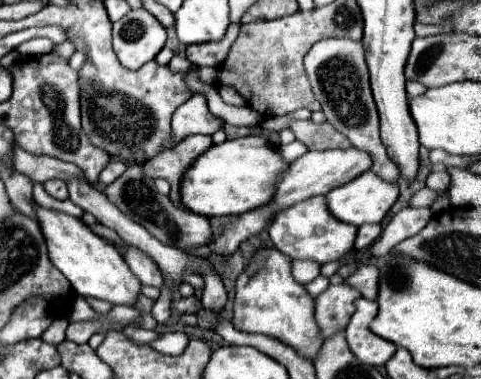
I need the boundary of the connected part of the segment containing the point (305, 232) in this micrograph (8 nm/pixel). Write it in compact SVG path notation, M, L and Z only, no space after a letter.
M323 195L311 197L307 201L295 203L289 209L279 211L275 215L275 221L269 225L269 237L281 253L289 255L291 259L311 259L311 261L293 261L293 277L301 285L307 285L309 281L317 279L321 265L329 261L337 261L343 255L347 255L353 249L355 235L357 235L355 225L341 223L329 215Z

